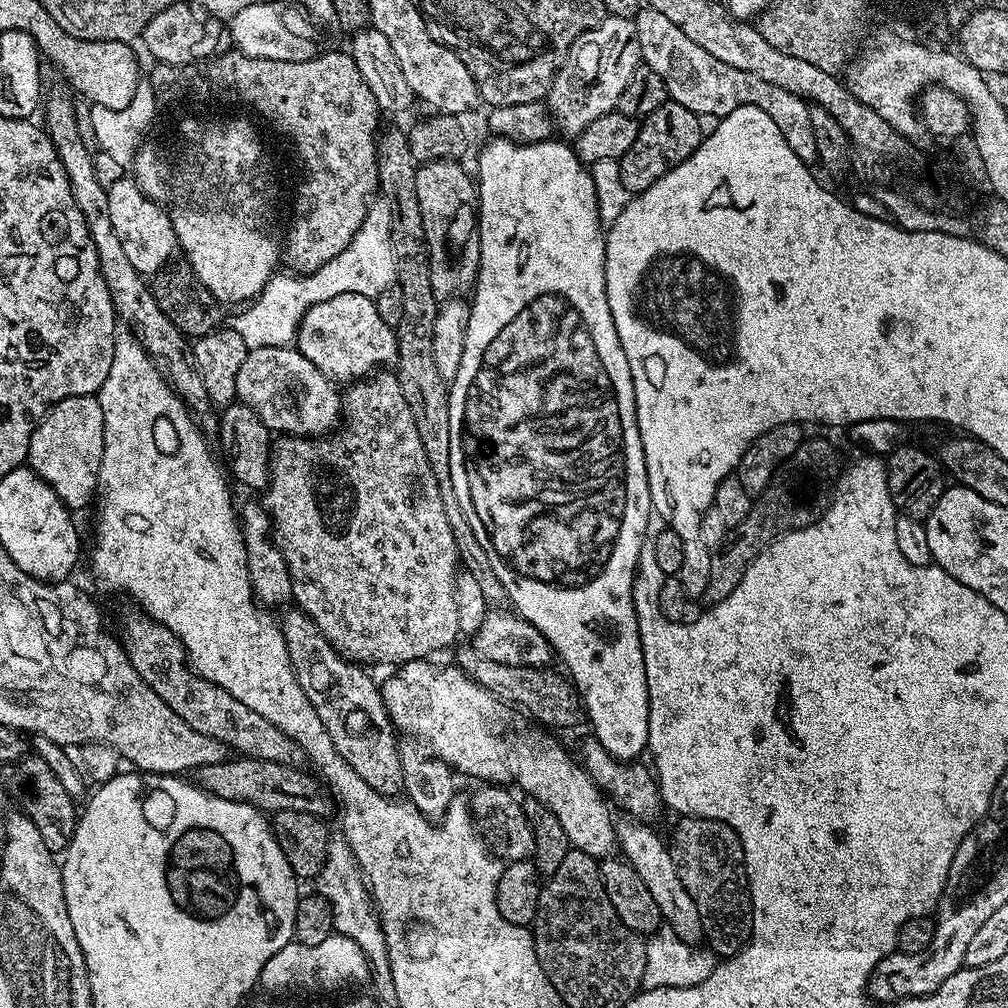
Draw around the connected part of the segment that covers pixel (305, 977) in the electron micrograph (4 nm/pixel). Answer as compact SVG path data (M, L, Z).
M332 935L322 942L320 948L297 948L295 943L287 944L262 970L264 984L268 988L340 988L352 984L352 980L364 980L364 956L350 943L350 938Z

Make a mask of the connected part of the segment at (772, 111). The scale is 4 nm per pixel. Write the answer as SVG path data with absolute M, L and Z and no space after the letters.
M641 7L634 19L643 63L654 70L658 78L662 78L669 97L676 103L686 106L686 110L696 115L716 114L720 117L729 116L731 112L738 112L742 106L752 104L759 111L770 114L774 122L778 122L778 130L786 138L788 151L794 153L797 160L812 162L817 159L809 105L800 97L778 86L770 86L770 82L762 82L762 78L746 74L746 70L718 62L714 54L706 54L702 46L690 42L690 38L686 38L686 34L682 34L682 30L678 30L670 18L658 14L658 10Z

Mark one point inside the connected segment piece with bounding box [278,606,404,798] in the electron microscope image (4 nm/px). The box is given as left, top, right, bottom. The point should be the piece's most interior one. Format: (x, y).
(351, 705)

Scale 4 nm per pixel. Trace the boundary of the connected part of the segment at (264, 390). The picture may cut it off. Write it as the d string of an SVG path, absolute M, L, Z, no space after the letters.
M266 346L251 349L246 362L242 362L238 369L236 400L250 406L250 410L254 410L258 418L262 418L269 433L286 436L327 436L342 420L342 396L332 388L335 388L333 381L327 380L322 370L318 370L318 366L314 366L314 362L310 362L310 358L306 358L299 348Z

